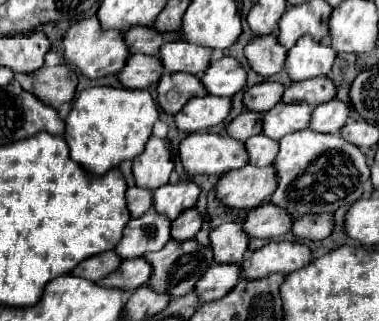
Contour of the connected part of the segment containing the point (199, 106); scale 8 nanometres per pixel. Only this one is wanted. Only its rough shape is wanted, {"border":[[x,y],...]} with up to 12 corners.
{"border":[[193,97],[175,115],[185,133],[223,123],[229,97]]}

